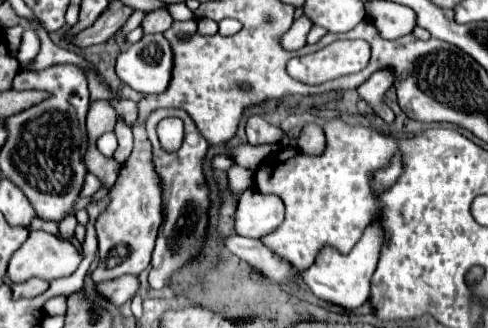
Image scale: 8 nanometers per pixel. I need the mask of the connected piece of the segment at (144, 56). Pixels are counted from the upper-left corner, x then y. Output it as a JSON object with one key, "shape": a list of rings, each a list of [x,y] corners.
{"shape":[[[156,33],[156,35],[144,35],[138,43],[130,45],[124,53],[118,55],[116,59],[116,75],[120,77],[122,83],[130,85],[132,89],[140,93],[164,93],[164,89],[170,83],[172,77],[172,49],[168,41]]]}

